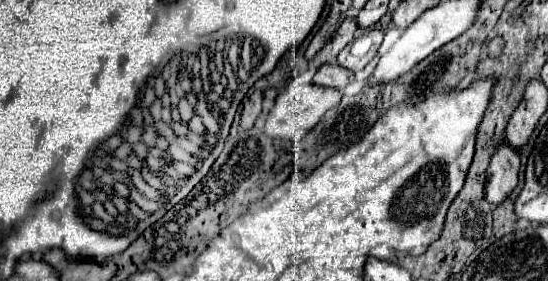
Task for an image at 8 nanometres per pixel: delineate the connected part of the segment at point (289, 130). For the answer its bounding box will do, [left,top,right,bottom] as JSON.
[265,83,341,139]

